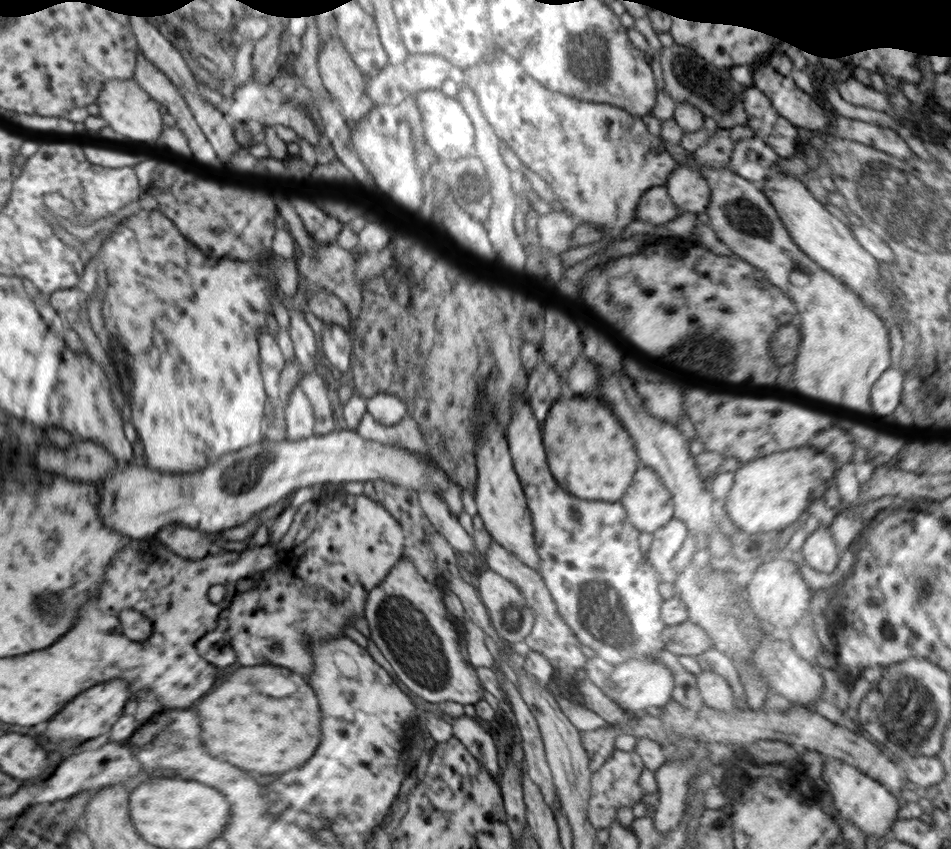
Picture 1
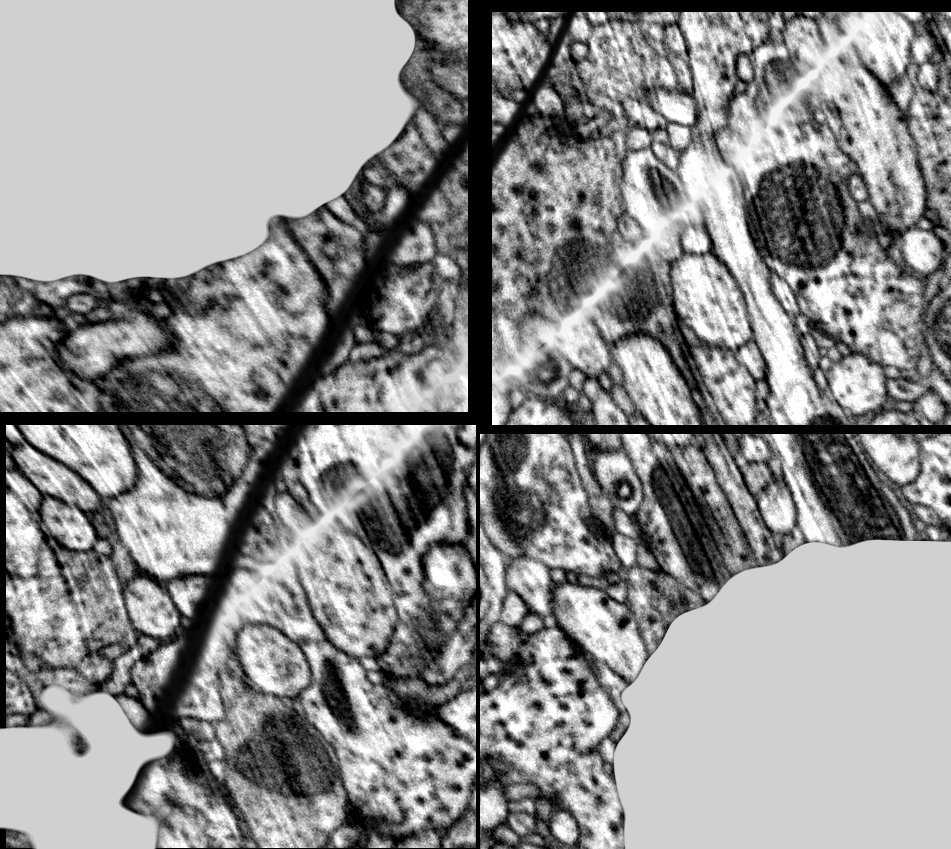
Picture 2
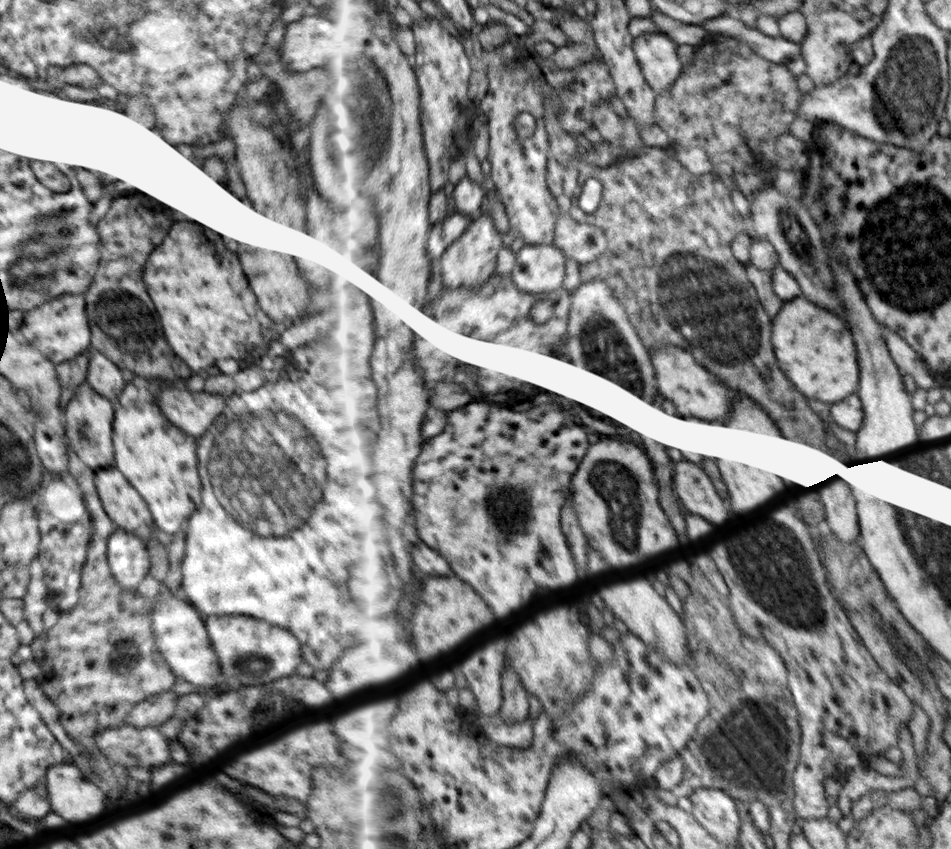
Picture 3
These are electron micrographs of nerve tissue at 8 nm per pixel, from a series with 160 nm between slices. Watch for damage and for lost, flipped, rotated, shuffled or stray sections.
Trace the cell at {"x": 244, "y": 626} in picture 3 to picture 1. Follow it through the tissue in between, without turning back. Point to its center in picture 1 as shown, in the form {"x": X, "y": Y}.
{"x": 88, "y": 716}

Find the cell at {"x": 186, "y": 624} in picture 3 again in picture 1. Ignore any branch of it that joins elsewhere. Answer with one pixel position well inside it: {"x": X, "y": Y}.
{"x": 17, "y": 755}

